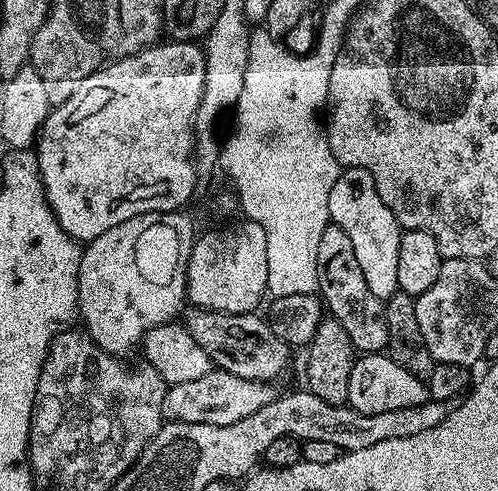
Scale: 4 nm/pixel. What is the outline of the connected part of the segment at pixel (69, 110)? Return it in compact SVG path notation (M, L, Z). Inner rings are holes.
M167 40L162 44L148 46L139 54L131 54L128 58L119 58L100 68L93 76L89 76L75 89L74 94L65 100L65 104L54 107L37 139L37 157L39 159L39 178L43 182L43 194L47 203L55 213L61 228L80 244L92 242L101 232L109 232L109 228L117 228L125 220L142 214L165 214L178 211L191 198L195 190L197 175L195 173L195 117L201 104L202 92L205 88L205 50L198 41L177 42Z

